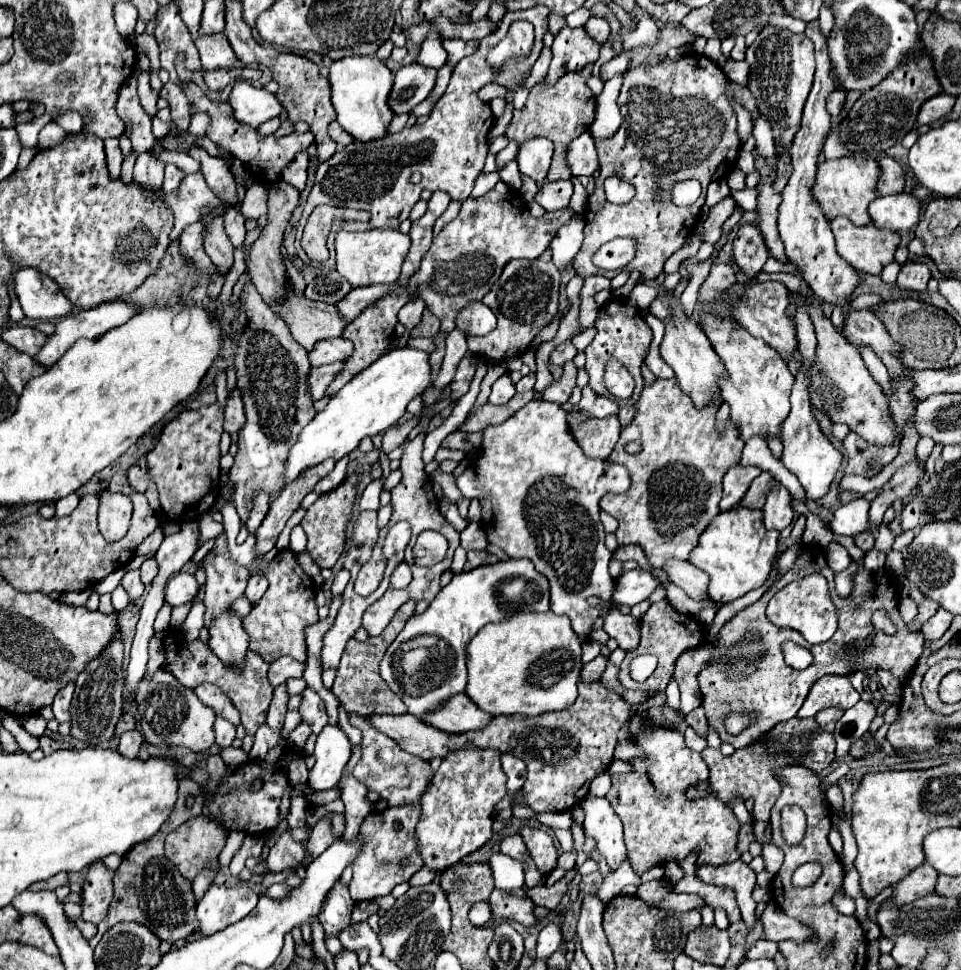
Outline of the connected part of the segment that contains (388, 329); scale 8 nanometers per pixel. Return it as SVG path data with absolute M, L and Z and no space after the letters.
M402 295L402 297L384 297L384 299L380 299L376 305L372 305L372 307L368 307L362 315L358 315L352 323L348 323L346 325L346 329L344 329L344 333L342 333L342 337L344 339L350 339L352 343L354 343L354 347L356 347L356 351L352 353L352 357L348 357L346 361L344 361L344 369L336 375L336 379L332 381L332 385L328 387L328 391L326 391L326 395L334 395L340 387L344 387L344 383L348 383L358 371L362 371L364 367L368 367L372 361L376 361L380 355L382 355L382 351L390 345L390 341L394 339L394 327L396 327L396 315L398 315L398 311L400 311L400 307L402 305L406 305L410 299L406 297L406 295Z

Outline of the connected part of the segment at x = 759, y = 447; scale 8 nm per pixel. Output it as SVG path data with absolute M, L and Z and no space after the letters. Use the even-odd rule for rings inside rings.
M754 437L754 439L746 441L744 451L742 451L740 465L758 465L760 469L770 471L774 479L778 479L782 485L786 485L786 489L790 491L790 495L792 495L794 499L798 499L800 503L806 501L806 491L804 491L804 487L798 483L798 479L796 479L794 473L790 473L776 457L772 457L766 439Z

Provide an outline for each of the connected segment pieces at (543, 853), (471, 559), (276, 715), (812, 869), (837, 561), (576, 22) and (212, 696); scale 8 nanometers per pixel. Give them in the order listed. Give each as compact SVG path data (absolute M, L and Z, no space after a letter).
M530 825L520 827L520 837L524 839L528 853L534 859L538 871L544 875L552 873L556 869L556 857L558 857L552 837L546 831L538 827L530 827Z
M468 551L468 561L464 565L464 571L470 571L470 569L476 569L480 565L486 565L486 563L496 563L498 557L492 555L492 553L486 553L486 551Z
M282 683L280 687L274 689L274 697L272 697L272 703L268 709L268 721L266 721L268 727L280 729L284 725L286 703L288 703L288 691L286 691L286 683Z
M806 863L806 865L800 865L794 875L792 875L792 885L794 887L810 887L818 881L822 873L822 867L818 863Z
M830 543L828 545L828 549L826 549L826 559L828 559L828 565L830 565L830 569L834 571L834 573L840 573L840 571L844 571L844 569L848 569L848 565L850 565L850 555L848 555L848 551L840 545L840 543Z
M580 7L580 9L576 9L574 13L566 15L566 25L568 25L568 27L582 27L590 17L592 17L592 13L590 13L589 9Z
M200 683L200 687L194 687L194 693L198 695L198 699L204 705L210 705L216 713L224 715L228 721L232 721L234 725L238 725L238 711L232 705L232 701L212 683Z

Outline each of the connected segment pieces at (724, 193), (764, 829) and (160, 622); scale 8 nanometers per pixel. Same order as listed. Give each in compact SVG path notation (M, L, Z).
M724 179L712 181L712 183L708 185L706 205L708 205L708 207L712 207L712 205L716 205L720 199L724 199L724 197L728 197L728 195L732 195L732 193L730 193L730 187L726 185L726 181L724 181Z
M755 821L753 828L756 840L759 843L767 843L771 840L771 828L768 823L763 821Z
M164 603L164 607L158 611L156 621L154 621L154 629L156 631L162 631L162 629L168 627L168 623L170 623L170 611L172 611L172 607L168 607L168 603Z

